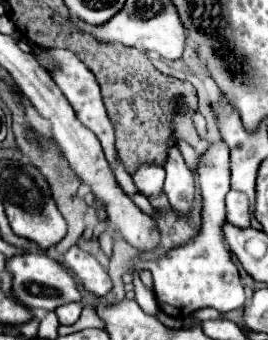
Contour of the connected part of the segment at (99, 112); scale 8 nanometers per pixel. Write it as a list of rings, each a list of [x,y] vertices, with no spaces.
[[[52,48],[48,49],[44,54],[44,57],[53,57],[57,62],[57,70],[51,72],[51,78],[53,82],[59,86],[59,90],[63,92],[63,96],[69,100],[71,108],[75,110],[75,116],[79,118],[81,124],[85,124],[101,142],[101,148],[105,152],[105,158],[107,162],[111,164],[111,168],[115,170],[117,168],[117,146],[115,146],[115,128],[111,126],[111,120],[105,112],[105,106],[101,102],[101,94],[99,94],[99,84],[95,80],[95,76],[91,74],[91,70],[87,66],[83,66],[83,62],[66,49]]]

